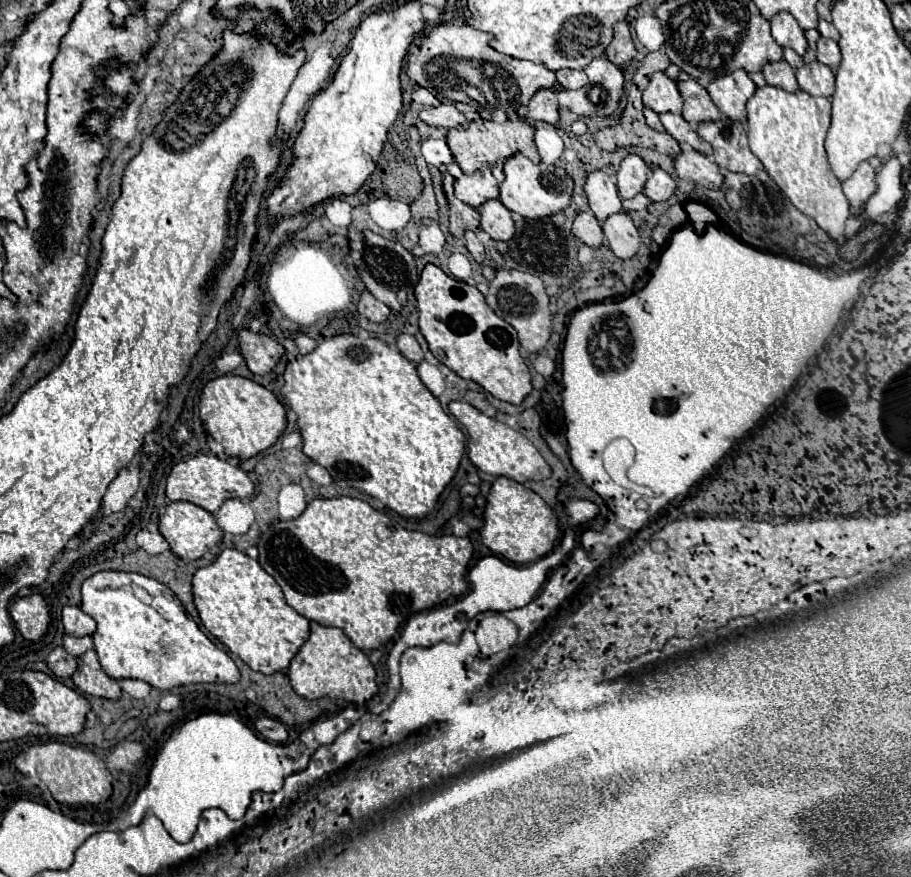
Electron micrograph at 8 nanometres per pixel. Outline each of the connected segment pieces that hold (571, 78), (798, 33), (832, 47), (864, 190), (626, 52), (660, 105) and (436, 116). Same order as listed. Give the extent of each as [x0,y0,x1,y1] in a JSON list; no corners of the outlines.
[[556,70,588,90],[770,12,808,56],[818,38,842,70],[842,162,876,210],[606,20,636,68],[644,72,682,112],[420,104,466,128]]

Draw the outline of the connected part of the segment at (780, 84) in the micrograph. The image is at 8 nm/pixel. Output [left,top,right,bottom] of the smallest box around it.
[762,60,798,92]

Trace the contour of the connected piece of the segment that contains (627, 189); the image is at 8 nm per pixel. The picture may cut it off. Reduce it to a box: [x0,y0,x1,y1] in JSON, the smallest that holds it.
[616,154,648,198]

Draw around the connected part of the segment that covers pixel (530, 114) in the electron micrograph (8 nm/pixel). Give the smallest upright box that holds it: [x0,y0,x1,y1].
[518,90,558,124]

